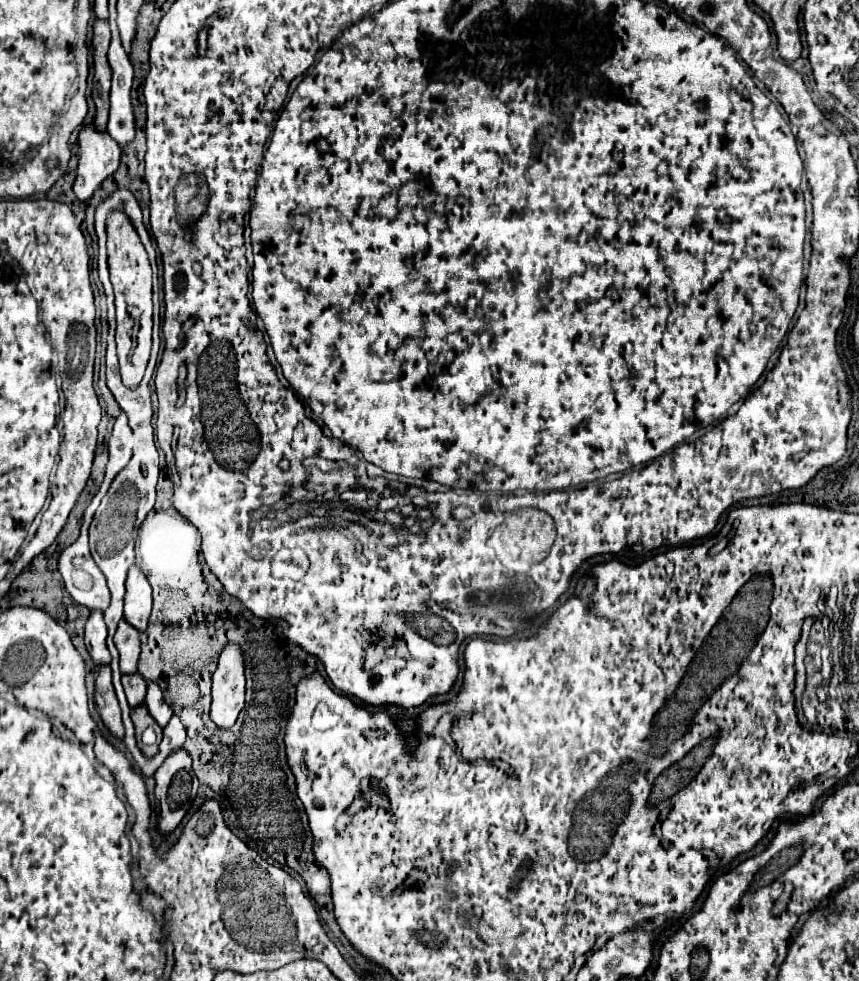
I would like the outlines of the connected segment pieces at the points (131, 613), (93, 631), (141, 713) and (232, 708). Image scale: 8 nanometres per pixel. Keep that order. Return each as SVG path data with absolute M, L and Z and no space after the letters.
M131 566L125 586L127 586L127 592L125 592L123 618L139 632L145 632L147 620L151 614L151 586L145 574L137 566Z
M91 612L85 626L85 644L91 654L91 660L95 662L95 672L99 672L101 666L111 664L111 654L107 650L105 638L107 638L107 626L103 622L103 614Z
M145 706L133 708L133 710L131 710L131 720L133 720L133 724L135 724L135 738L137 738L137 740L141 740L141 732L143 732L147 726L151 726L151 728L155 730L157 738L161 738L161 728L159 728L159 724L149 716L149 712L147 712Z
M225 646L213 674L213 702L209 716L217 728L229 730L245 704L245 668L239 646Z

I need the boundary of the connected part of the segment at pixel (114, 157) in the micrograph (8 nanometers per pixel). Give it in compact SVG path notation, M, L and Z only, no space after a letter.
M87 126L79 134L79 166L73 192L79 202L87 204L93 192L105 178L115 174L119 168L121 150L113 138L105 132L95 132L95 126Z

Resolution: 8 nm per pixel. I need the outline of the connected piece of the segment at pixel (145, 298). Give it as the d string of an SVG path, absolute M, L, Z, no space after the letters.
M113 212L107 218L107 254L109 254L109 276L115 290L117 306L117 358L121 366L121 378L127 388L135 388L147 368L151 350L151 264L147 252L139 242L139 236L123 212Z

